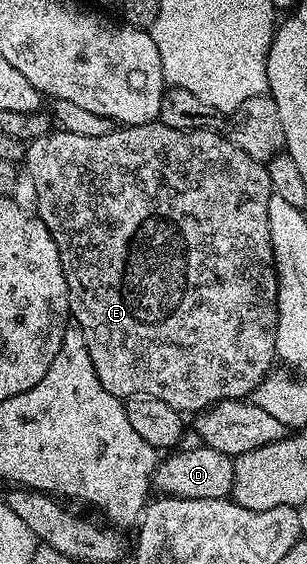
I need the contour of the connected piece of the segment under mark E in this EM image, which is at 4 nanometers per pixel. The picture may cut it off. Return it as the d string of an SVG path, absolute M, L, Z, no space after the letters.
M160 120L149 125L110 129L113 129L110 133L101 133L98 137L89 133L50 131L26 144L23 162L24 172L29 173L35 183L36 216L49 228L55 247L59 247L59 259L67 279L69 311L72 320L83 331L99 383L103 383L111 395L122 399L163 399L163 403L175 407L182 415L204 411L219 401L248 398L257 384L269 376L277 356L277 268L273 266L271 223L267 223L267 207L274 195L268 168L251 159L251 155L228 136L220 137L220 132L211 129L176 129L162 125Z

